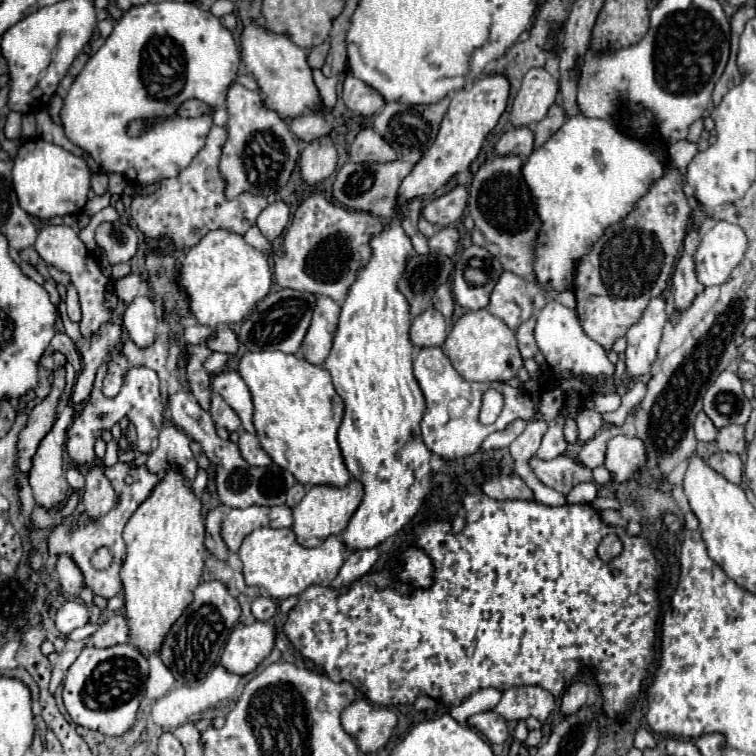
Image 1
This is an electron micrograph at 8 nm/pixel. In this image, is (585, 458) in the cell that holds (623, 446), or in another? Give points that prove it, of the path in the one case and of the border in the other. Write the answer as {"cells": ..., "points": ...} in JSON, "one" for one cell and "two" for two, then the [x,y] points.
{"cells":"two","points":[[604,466],[606,460],[608,441],[610,441],[610,439],[613,439],[614,437],[617,437],[619,434],[623,432]]}

